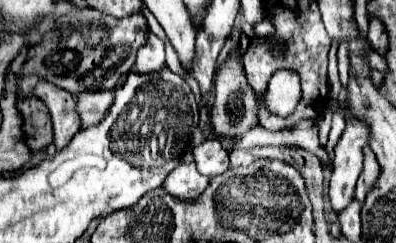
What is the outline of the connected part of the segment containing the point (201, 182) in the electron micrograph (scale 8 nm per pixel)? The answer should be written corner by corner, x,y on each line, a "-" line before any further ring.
180,162
168,176
166,176
166,182
162,184
162,188
176,196
176,198
182,198
182,200
192,200
192,198
198,198
204,188
208,186
208,178
204,178
194,162
186,164
186,162

